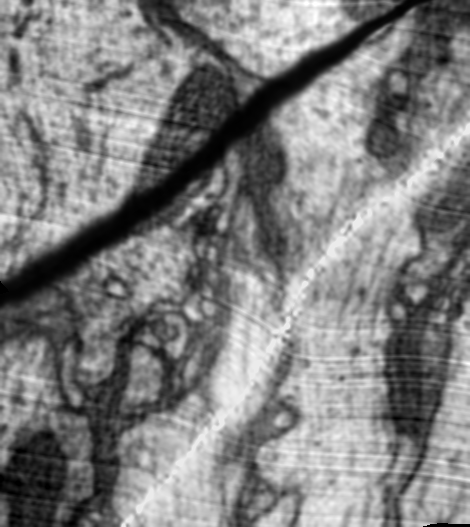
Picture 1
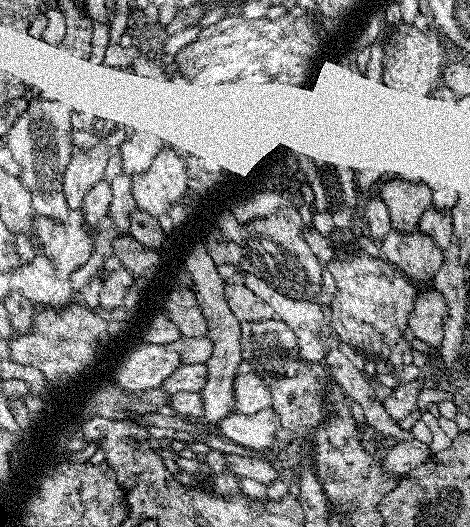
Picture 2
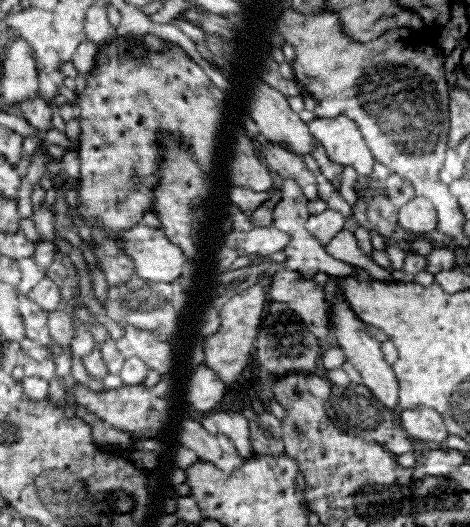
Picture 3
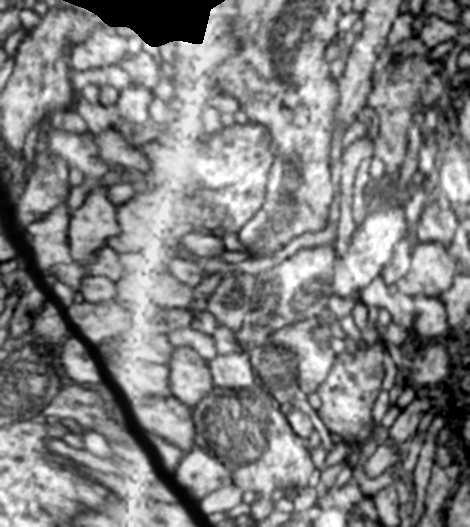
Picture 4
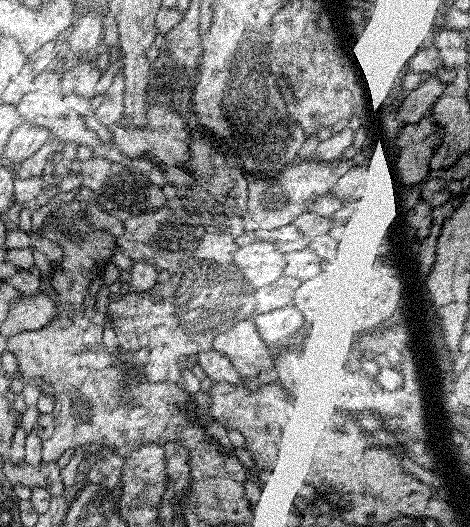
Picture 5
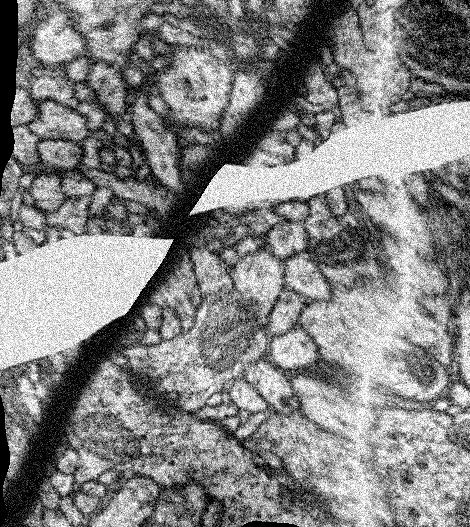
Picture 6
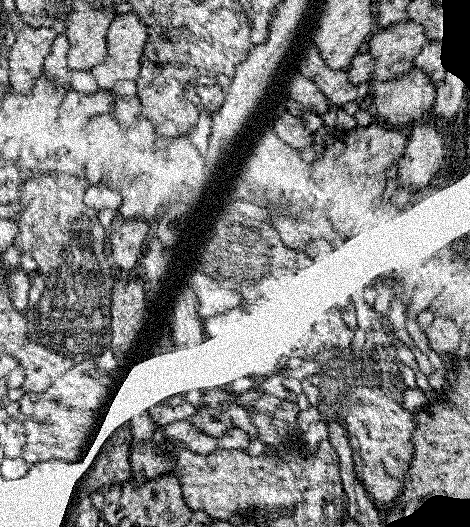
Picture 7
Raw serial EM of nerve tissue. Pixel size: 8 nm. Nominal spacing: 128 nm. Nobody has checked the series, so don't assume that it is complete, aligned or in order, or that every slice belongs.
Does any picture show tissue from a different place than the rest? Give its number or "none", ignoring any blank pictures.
1

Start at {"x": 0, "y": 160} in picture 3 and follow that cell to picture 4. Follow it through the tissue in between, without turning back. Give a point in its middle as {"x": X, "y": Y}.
{"x": 431, "y": 272}

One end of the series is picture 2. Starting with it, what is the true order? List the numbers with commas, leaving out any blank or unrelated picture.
2, 7, 4, 5, 6, 3

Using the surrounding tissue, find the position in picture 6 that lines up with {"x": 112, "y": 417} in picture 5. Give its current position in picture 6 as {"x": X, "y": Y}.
{"x": 144, "y": 446}

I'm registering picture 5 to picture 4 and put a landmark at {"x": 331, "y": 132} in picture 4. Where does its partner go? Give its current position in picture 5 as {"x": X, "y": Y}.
{"x": 213, "y": 11}

